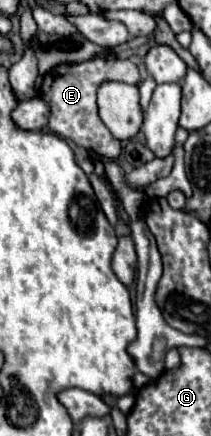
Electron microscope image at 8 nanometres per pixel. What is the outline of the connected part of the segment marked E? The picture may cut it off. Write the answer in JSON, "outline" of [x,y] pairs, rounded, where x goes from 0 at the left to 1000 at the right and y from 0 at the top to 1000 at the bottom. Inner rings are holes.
{"outline":[[[441,131],[431,140],[393,140],[355,149],[280,149],[204,177],[185,222],[242,250],[232,282],[223,282],[242,305],[299,319],[327,319],[374,337],[450,346],[479,360],[555,365],[573,351],[573,328],[517,305],[517,296],[469,273],[460,236],[450,236],[450,209],[479,195],[479,186],[507,186],[507,181],[649,195],[659,158],[621,135],[488,135],[488,131]]]}

